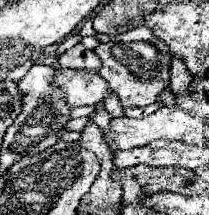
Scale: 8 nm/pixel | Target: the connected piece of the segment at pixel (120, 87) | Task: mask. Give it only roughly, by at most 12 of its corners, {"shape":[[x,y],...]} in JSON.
{"shape":[[148,42],[94,48],[122,108],[156,102],[170,68]]}

